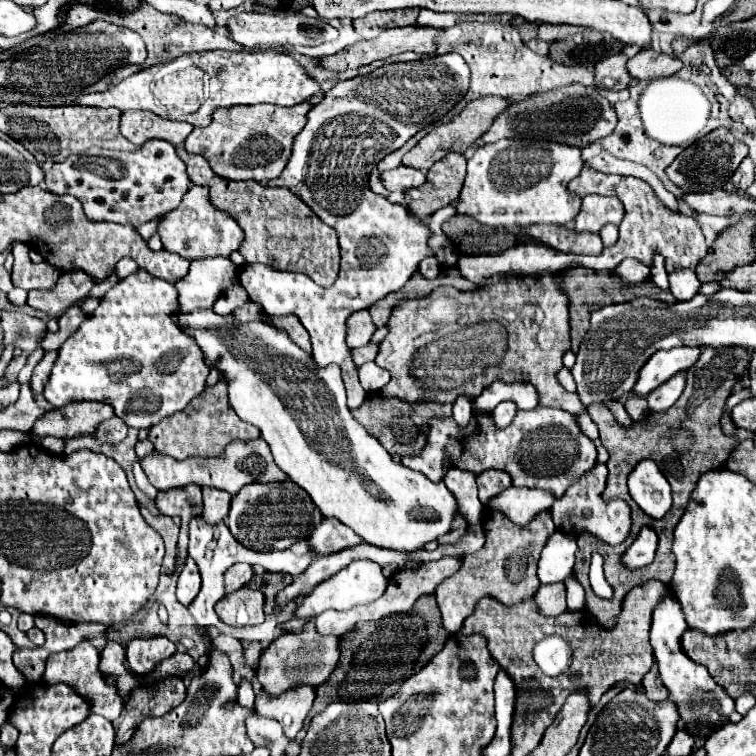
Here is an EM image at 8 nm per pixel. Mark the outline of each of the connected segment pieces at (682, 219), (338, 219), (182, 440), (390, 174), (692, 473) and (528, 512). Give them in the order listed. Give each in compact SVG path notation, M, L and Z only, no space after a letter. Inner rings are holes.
M583 167L583 171L569 183L569 191L571 193L575 193L575 195L579 195L579 197L585 197L585 195L589 195L589 193L599 193L599 195L615 195L615 197L619 197L621 199L621 203L625 205L625 219L623 219L623 223L621 223L621 235L619 235L619 239L617 239L617 243L615 245L611 245L611 247L605 247L605 251L598 256L589 256L595 257L595 261L593 261L593 269L594 270L613 270L619 265L619 261L623 261L623 259L627 259L627 257L633 257L633 259L637 259L637 261L641 261L641 263L645 263L647 267L651 265L651 259L653 259L653 253L673 253L673 267L697 267L697 263L707 255L707 245L705 245L705 239L703 239L703 235L701 235L701 227L699 227L699 223L691 217L691 215L683 215L683 213L675 213L675 211L671 211L671 209L665 209L665 205L655 197L655 193L653 193L653 189L645 183L645 181L641 181L641 179L637 179L637 177L623 177L623 175L607 175L607 173L601 173L601 171L595 171L595 169L591 169L591 167Z
M447 53L423 61L411 61L411 63L393 63L383 65L375 69L371 75L359 75L349 81L341 81L331 91L325 93L323 101L317 103L309 115L307 125L303 131L295 137L293 155L283 169L279 179L273 179L271 187L287 187L297 197L301 197L309 209L315 211L315 215L325 221L327 225L333 225L339 237L339 253L341 253L341 271L329 289L317 287L311 279L297 279L297 273L285 273L275 271L265 265L249 265L239 271L239 283L249 293L249 299L255 301L263 311L271 317L283 317L283 315L295 315L311 335L313 345L313 361L319 367L327 367L329 363L337 363L343 371L343 383L347 389L347 405L349 409L357 409L367 393L361 387L357 379L357 367L351 361L351 349L345 343L345 321L351 313L369 309L375 301L383 299L385 295L399 291L411 275L417 271L419 263L425 257L437 257L441 267L453 267L459 259L459 251L447 241L439 249L429 247L431 231L427 225L411 217L411 213L403 205L395 205L387 201L383 195L375 195L369 189L369 175L373 167L395 149L403 147L417 131L427 127L431 123L431 113L435 113L435 121L439 121L445 113L453 109L457 101L463 99L469 87L469 67L457 53Z
M223 379L211 389L205 389L187 409L163 419L159 425L149 429L149 441L155 445L155 451L171 455L173 459L183 460L187 457L217 457L225 451L225 445L237 439L255 439L259 429L249 423L243 423L233 409L227 405L227 385Z
M397 167L393 171L385 171L381 175L381 181L385 185L385 189L389 191L405 191L411 187L421 187L425 183L425 173L421 173L419 169L411 169L411 167Z
M703 349L699 361L687 371L687 385L685 391L681 393L681 397L677 399L677 403L665 413L649 413L645 421L639 423L631 423L629 427L619 425L619 421L615 421L615 415L605 407L605 405L591 405L587 409L587 413L591 415L593 423L599 427L599 435L601 435L601 443L605 445L605 449L609 451L609 461L607 461L607 469L609 469L609 477L607 477L607 487L603 491L605 499L625 499L631 505L631 517L633 517L633 527L631 527L631 535L625 543L611 547L605 545L603 541L589 537L589 535L579 535L577 539L577 561L573 567L573 575L577 577L577 581L583 585L585 589L585 605L591 611L591 615L597 617L597 621L603 627L613 627L615 617L621 611L621 603L623 597L635 587L641 585L647 579L659 579L665 585L671 583L673 577L673 569L675 569L675 555L671 553L671 545L673 545L673 531L675 525L679 523L679 517L683 517L683 509L687 507L687 501L691 497L691 491L695 489L699 477L711 469L721 469L727 463L727 457L733 453L733 449L737 449L739 439L725 435L721 429L721 417L725 413L725 401L729 399L733 385L737 383L737 379L741 375L747 375L747 365L751 361L751 353L747 349L727 349L727 351L715 351L715 349ZM677 429L691 429L695 431L697 439L695 445L691 449L691 453L687 455L677 455L673 449L673 439L675 439L675 431ZM643 459L653 459L657 463L657 467L661 469L661 473L665 475L665 479L669 481L671 489L673 489L673 507L671 511L661 519L651 519L649 515L645 515L637 503L631 499L629 491L627 491L627 477L629 473L635 469L635 465ZM641 527L651 527L655 529L657 537L659 537L659 549L655 553L655 561L643 569L627 569L625 565L621 565L621 557L623 553L629 549L631 541L639 535ZM593 553L601 553L605 563L603 563L603 571L605 571L605 579L607 583L613 587L613 597L611 599L601 599L593 593L591 585L589 585L589 563L591 563L591 555Z
M509 487L499 493L499 497L491 499L487 507L503 511L517 525L527 525L537 513L541 513L543 509L551 509L555 499L557 497L551 497L551 493L543 493L541 489Z

